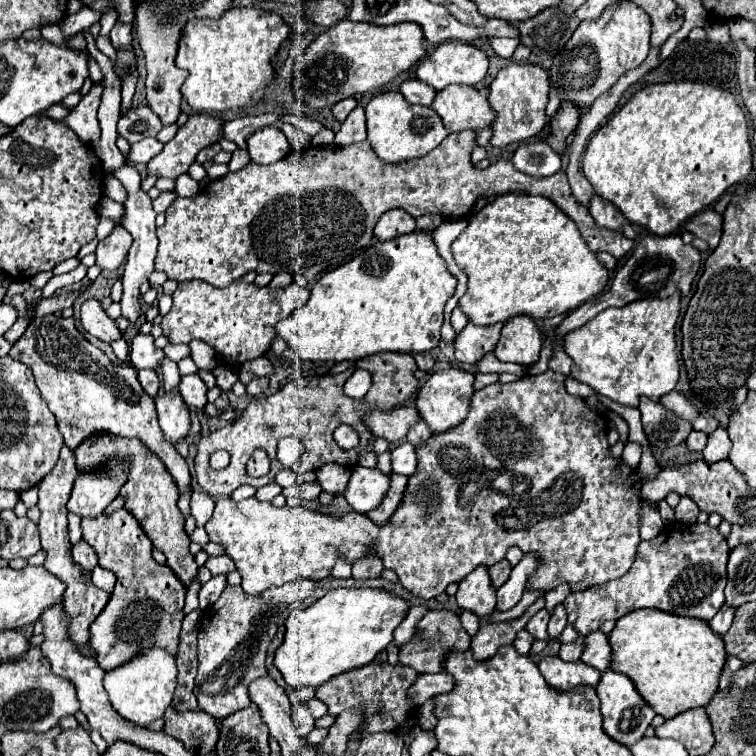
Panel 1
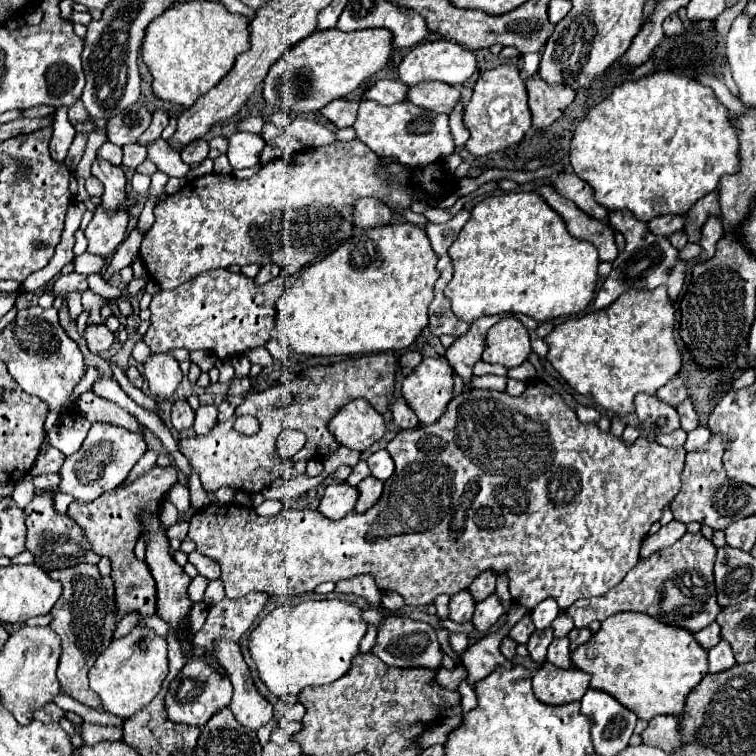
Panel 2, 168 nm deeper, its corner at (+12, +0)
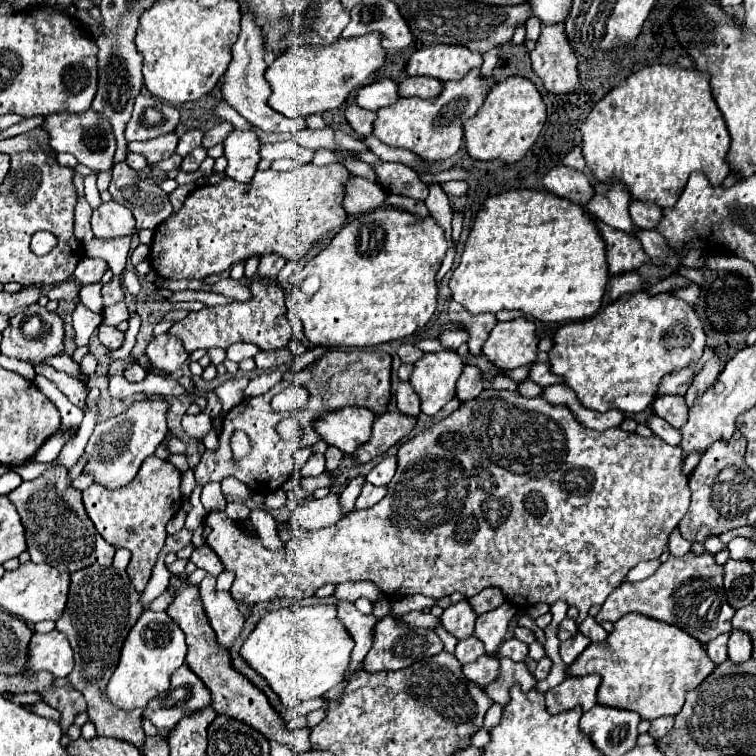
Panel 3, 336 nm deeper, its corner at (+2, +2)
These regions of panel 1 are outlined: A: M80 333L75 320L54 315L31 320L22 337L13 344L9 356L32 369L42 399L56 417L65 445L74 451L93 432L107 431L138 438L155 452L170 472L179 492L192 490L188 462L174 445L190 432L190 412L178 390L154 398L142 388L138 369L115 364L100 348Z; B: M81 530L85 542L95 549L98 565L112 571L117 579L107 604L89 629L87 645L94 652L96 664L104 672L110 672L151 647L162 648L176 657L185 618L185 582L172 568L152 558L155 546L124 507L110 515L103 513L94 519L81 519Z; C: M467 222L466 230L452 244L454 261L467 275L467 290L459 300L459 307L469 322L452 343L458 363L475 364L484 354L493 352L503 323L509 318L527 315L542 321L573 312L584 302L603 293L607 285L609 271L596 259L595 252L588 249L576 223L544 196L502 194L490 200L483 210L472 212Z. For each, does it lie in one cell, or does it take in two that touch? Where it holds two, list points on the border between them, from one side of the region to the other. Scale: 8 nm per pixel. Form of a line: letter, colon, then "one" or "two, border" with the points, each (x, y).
A: two, border (155, 398), (156, 418), (160, 432), (173, 445)
B: one
C: two, border (469, 321), (479, 325), (502, 323)

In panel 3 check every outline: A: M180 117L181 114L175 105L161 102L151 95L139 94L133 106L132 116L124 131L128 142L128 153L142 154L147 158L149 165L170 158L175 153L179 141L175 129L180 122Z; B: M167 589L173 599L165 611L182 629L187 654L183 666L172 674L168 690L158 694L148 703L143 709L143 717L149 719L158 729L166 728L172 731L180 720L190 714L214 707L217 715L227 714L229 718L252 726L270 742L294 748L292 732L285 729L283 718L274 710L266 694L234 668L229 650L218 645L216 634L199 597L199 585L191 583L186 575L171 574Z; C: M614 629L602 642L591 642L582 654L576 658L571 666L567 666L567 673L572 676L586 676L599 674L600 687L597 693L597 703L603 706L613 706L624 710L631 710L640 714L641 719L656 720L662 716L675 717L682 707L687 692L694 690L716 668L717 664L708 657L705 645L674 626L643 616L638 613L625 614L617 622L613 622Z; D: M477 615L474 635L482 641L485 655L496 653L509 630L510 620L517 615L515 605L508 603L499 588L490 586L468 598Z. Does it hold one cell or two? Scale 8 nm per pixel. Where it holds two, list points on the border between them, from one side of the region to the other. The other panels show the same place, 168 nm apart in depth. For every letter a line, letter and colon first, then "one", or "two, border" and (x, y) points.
A: two, border (174, 131), (162, 133), (148, 140), (128, 142)
B: two, border (185, 663), (210, 692), (211, 706)
C: one
D: two, border (507, 601), (492, 609), (477, 615)

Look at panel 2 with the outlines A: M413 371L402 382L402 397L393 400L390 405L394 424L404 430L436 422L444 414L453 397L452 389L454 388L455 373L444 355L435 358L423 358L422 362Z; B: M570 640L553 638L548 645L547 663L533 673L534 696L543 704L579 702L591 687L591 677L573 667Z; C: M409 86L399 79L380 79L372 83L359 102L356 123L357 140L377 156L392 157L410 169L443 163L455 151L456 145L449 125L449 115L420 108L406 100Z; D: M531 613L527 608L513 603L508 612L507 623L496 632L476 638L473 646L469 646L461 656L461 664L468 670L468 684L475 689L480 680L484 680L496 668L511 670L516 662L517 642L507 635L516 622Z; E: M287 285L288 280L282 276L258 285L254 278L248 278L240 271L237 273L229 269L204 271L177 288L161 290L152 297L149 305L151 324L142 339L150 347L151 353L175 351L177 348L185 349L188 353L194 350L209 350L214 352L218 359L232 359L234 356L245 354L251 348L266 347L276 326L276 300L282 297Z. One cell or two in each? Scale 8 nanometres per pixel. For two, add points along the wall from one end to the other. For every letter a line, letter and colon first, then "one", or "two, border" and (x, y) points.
A: two, border (402, 397), (415, 413), (419, 424)
B: two, border (547, 663), (553, 663), (560, 668), (572, 667)
C: two, border (362, 100), (370, 99), (382, 105), (405, 100)
D: two, border (506, 634), (500, 640), (499, 650), (508, 659), (513, 661)
E: one

